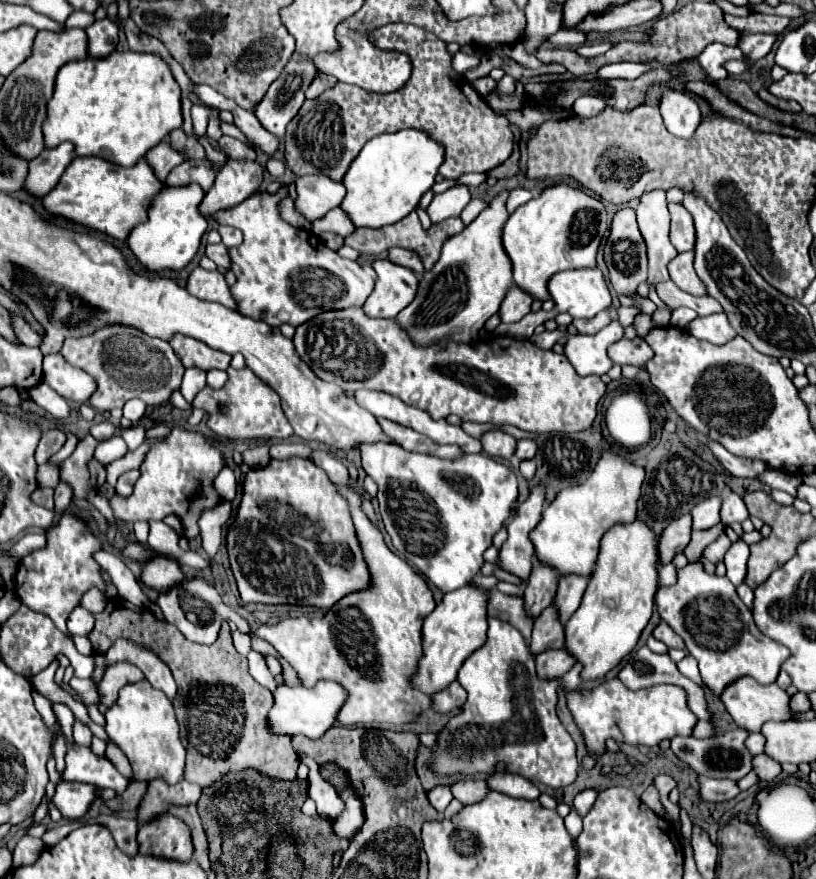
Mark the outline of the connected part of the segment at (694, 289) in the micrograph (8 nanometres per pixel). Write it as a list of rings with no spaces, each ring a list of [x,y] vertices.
[[[693,251],[689,253],[679,253],[671,263],[669,263],[669,273],[671,281],[685,293],[701,297],[705,293],[705,283],[697,277],[693,269]]]

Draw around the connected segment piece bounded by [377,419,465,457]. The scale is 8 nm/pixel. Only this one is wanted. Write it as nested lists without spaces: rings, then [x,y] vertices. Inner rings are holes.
[[[377,419],[377,421],[383,427],[383,433],[389,439],[393,439],[395,443],[399,443],[403,449],[433,455],[433,457],[463,457],[465,455],[465,453],[461,453],[461,449],[457,445],[439,445],[439,443],[431,441],[429,437],[425,437],[409,427],[397,425],[397,423],[387,421],[387,419]]]

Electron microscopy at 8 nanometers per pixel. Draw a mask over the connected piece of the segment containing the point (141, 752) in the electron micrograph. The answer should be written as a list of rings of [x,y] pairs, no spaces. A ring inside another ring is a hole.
[[[147,679],[129,683],[119,691],[117,701],[107,709],[105,719],[105,731],[109,739],[113,739],[123,749],[131,763],[133,781],[153,781],[157,777],[163,777],[165,781],[169,781],[169,785],[181,781],[185,749],[179,739],[179,725],[173,705],[165,697],[165,693],[153,689]]]

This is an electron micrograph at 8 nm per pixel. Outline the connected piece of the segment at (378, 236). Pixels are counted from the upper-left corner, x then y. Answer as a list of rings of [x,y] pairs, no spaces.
[[[413,211],[413,213],[409,213],[407,217],[403,217],[401,221],[393,223],[393,225],[387,225],[387,227],[381,227],[381,229],[355,229],[349,237],[345,237],[345,245],[353,247],[353,249],[357,249],[359,253],[365,253],[365,255],[381,255],[381,253],[389,251],[391,247],[413,249],[413,251],[417,251],[417,253],[421,255],[423,265],[425,265],[425,269],[429,271],[429,269],[437,263],[437,259],[439,259],[439,255],[441,255],[441,245],[443,245],[449,237],[457,235],[459,231],[463,231],[463,227],[465,227],[465,225],[463,225],[461,219],[445,219],[443,223],[433,225],[429,231],[423,231],[423,227],[421,227],[421,223],[419,223],[419,217],[417,217],[417,213]]]

